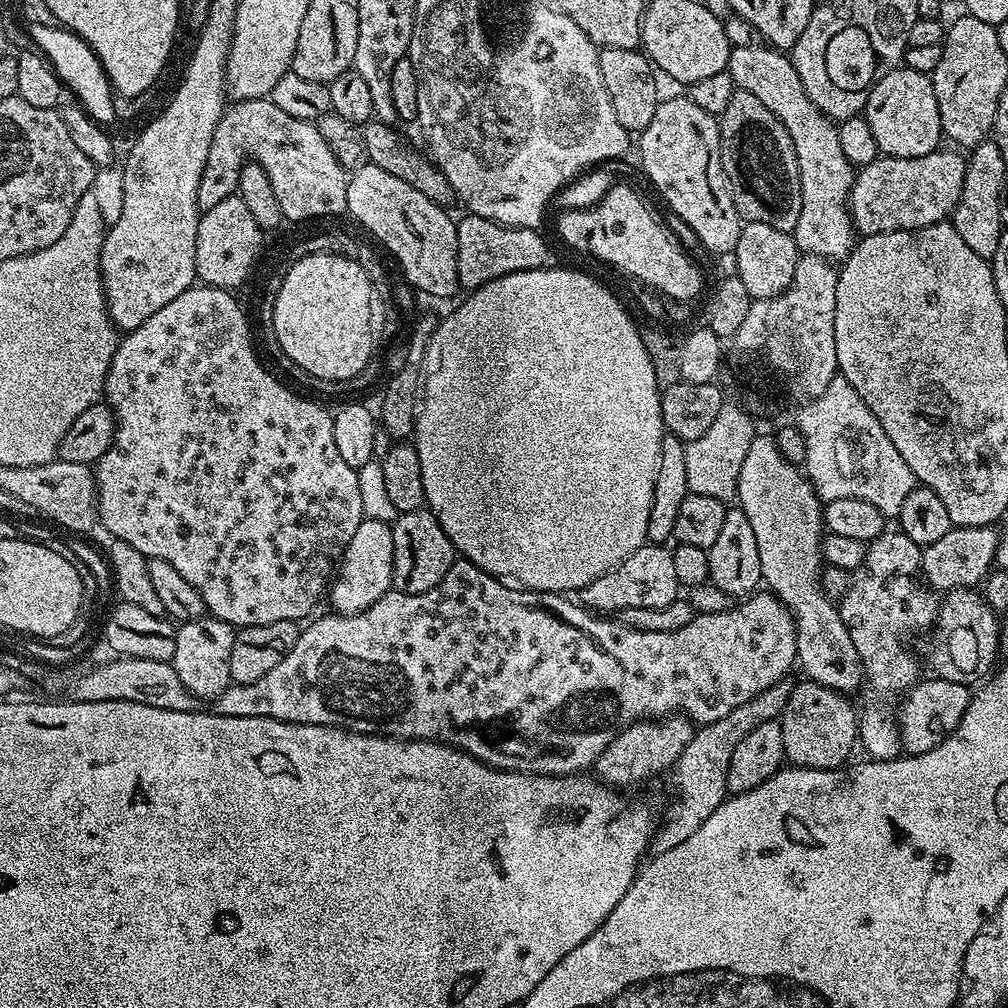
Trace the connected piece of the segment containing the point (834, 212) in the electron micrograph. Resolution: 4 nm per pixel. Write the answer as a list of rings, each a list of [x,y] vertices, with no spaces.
[[[760,42],[738,46],[732,49],[726,70],[739,91],[754,94],[754,98],[786,126],[794,142],[802,186],[802,210],[794,233],[797,248],[801,253],[822,256],[829,262],[842,262],[854,247],[854,229],[848,210],[854,165],[842,152],[837,125],[810,102],[806,86],[802,86],[802,78],[798,78],[798,70],[794,70],[791,59],[783,51]]]

